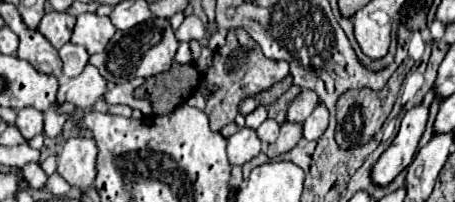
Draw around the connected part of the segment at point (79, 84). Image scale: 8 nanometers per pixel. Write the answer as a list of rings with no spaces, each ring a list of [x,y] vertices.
[[[87,65],[81,75],[61,81],[57,91],[57,101],[71,101],[77,109],[91,107],[99,97],[103,97],[107,81],[101,77],[95,65]]]

